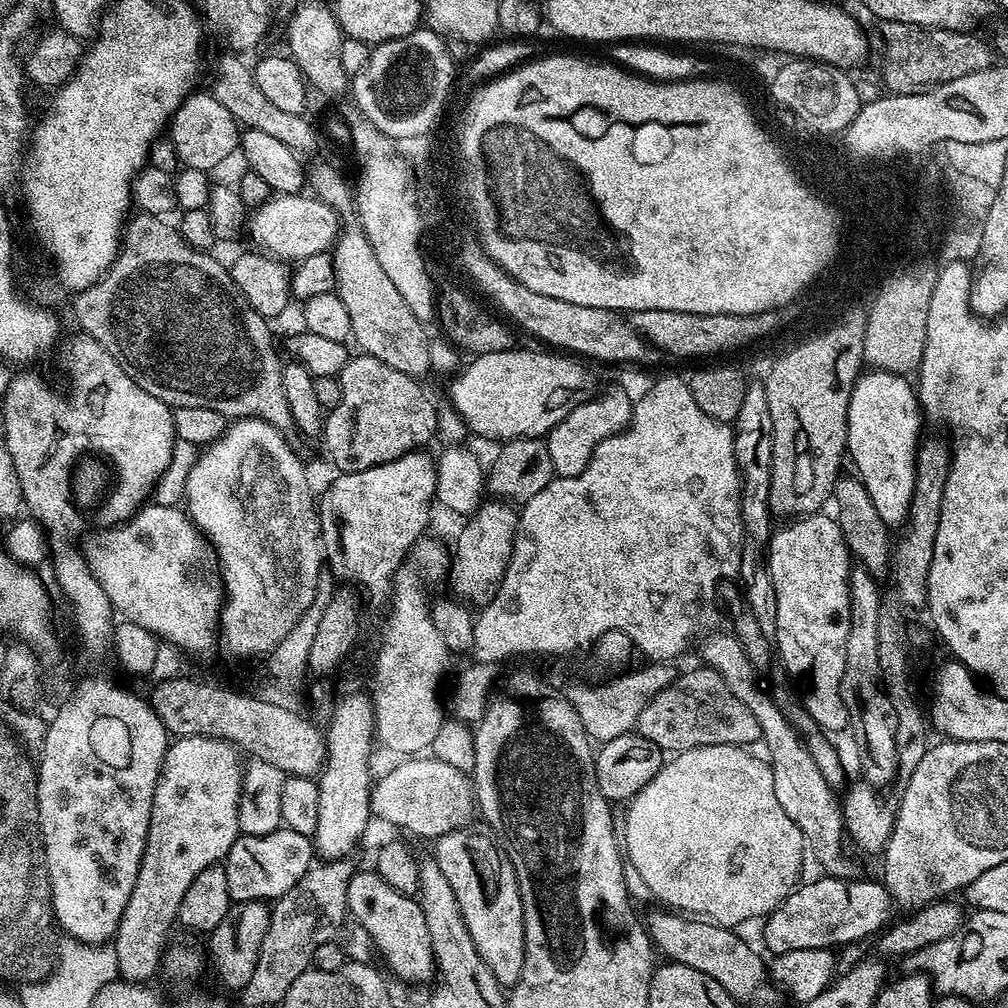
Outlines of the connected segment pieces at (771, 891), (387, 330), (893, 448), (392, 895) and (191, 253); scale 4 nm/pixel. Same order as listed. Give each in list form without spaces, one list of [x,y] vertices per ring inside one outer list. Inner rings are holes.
[[[715,744],[675,753],[627,805],[624,828],[622,824],[623,851],[642,874],[649,893],[664,903],[661,905],[717,924],[737,926],[755,916],[767,917],[797,887],[804,856],[806,860],[804,835],[774,794],[769,761],[748,752],[739,744]]]
[[[359,226],[345,227],[336,237],[336,243],[330,252],[332,265],[336,271],[336,288],[338,295],[346,306],[346,314],[350,314],[350,326],[352,327],[351,339],[360,343],[361,353],[378,358],[378,362],[386,362],[394,370],[406,374],[417,382],[423,381],[423,376],[431,368],[434,368],[434,348],[428,345],[428,336],[424,333],[425,325],[406,306],[402,294],[398,294],[398,286],[390,282],[386,270],[378,263],[378,258],[368,241],[368,235]]]
[[[865,371],[856,378],[856,385],[852,387],[852,397],[848,407],[847,455],[856,463],[855,475],[863,480],[870,494],[870,502],[874,502],[874,510],[878,510],[878,518],[882,518],[882,522],[886,522],[892,530],[896,530],[899,524],[901,527],[908,519],[916,481],[916,453],[918,441],[921,439],[922,409],[917,389],[913,381],[911,384],[908,380],[911,379],[907,375],[896,376],[893,372]]]
[[[357,870],[348,891],[348,912],[351,919],[353,916],[364,927],[365,934],[372,939],[373,946],[380,951],[381,958],[388,963],[388,968],[397,981],[407,982],[412,986],[424,986],[429,983],[428,979],[432,975],[437,975],[436,955],[432,953],[430,930],[426,930],[426,918],[424,911],[420,909],[419,899],[394,890],[394,886],[390,886],[390,882],[386,882],[376,870]]]
[[[137,214],[127,221],[126,227],[122,232],[122,243],[120,251],[116,253],[116,261],[112,263],[108,273],[98,281],[91,284],[89,288],[77,291],[76,296],[76,320],[81,324],[83,335],[92,336],[104,347],[122,370],[146,394],[154,394],[163,404],[175,410],[186,406],[206,406],[206,410],[218,410],[225,418],[233,421],[246,420],[253,416],[259,420],[270,422],[274,427],[281,430],[288,430],[293,427],[290,406],[286,400],[286,394],[282,388],[282,374],[286,371],[285,365],[280,365],[280,356],[276,353],[276,344],[272,341],[272,332],[268,329],[269,321],[262,314],[255,312],[250,306],[250,302],[238,290],[238,286],[232,281],[232,273],[227,267],[224,268],[211,255],[208,250],[191,248],[182,238],[179,227],[175,223],[167,224],[168,220],[147,214]]]

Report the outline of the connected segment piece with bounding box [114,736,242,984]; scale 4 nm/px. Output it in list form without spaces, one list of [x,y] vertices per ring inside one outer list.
[[[181,736],[168,745],[152,803],[152,825],[148,831],[144,860],[140,863],[138,882],[114,937],[120,976],[133,984],[151,981],[156,967],[161,967],[169,943],[168,931],[172,923],[177,923],[182,902],[196,876],[205,872],[210,865],[221,863],[234,846],[236,837],[241,835],[242,760],[240,764],[239,755],[241,753],[227,740],[212,740],[209,736]]]

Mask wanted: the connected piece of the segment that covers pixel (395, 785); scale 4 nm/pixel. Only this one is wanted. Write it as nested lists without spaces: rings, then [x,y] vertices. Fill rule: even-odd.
[[[408,758],[405,764],[375,781],[369,795],[369,811],[400,828],[437,840],[446,833],[465,829],[476,814],[475,791],[471,779],[454,766],[435,758]]]

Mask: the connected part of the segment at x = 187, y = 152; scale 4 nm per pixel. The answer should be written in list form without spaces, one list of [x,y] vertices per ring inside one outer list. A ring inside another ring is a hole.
[[[207,91],[198,92],[189,95],[172,117],[170,139],[176,147],[179,163],[185,169],[193,168],[208,174],[212,172],[211,168],[226,163],[235,152],[237,155],[242,144],[242,128],[237,124],[234,114],[230,114],[230,110],[226,110],[218,98]]]

